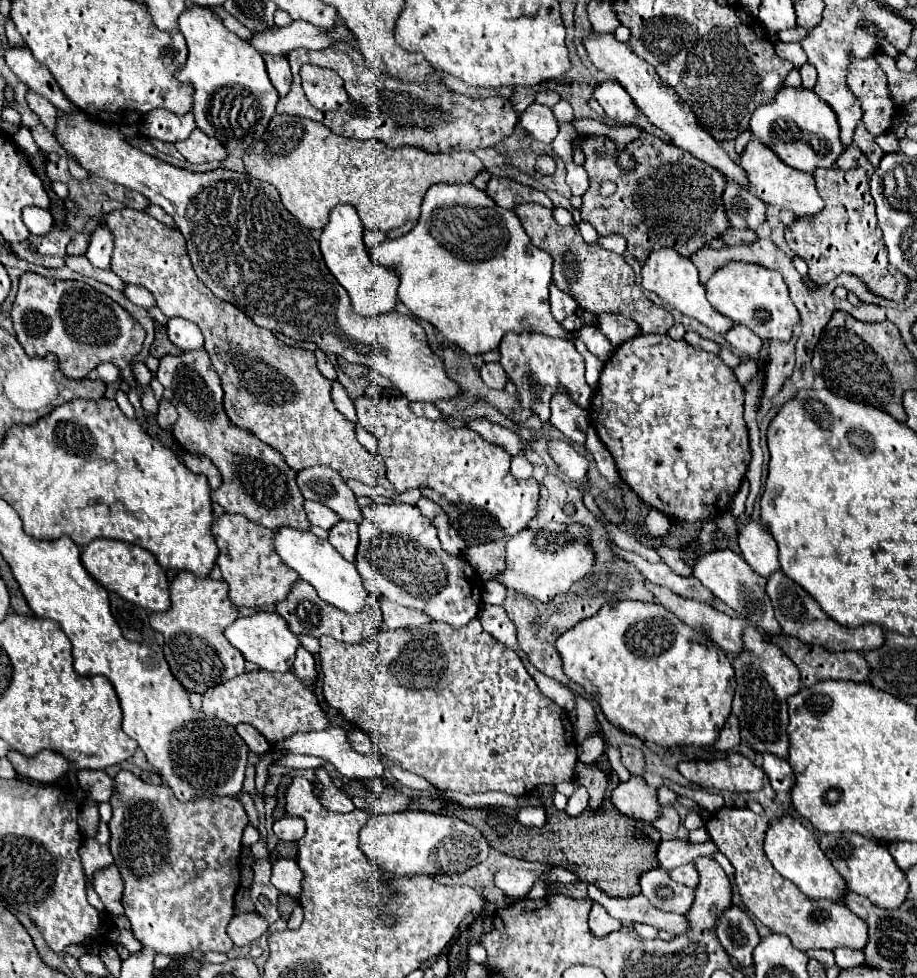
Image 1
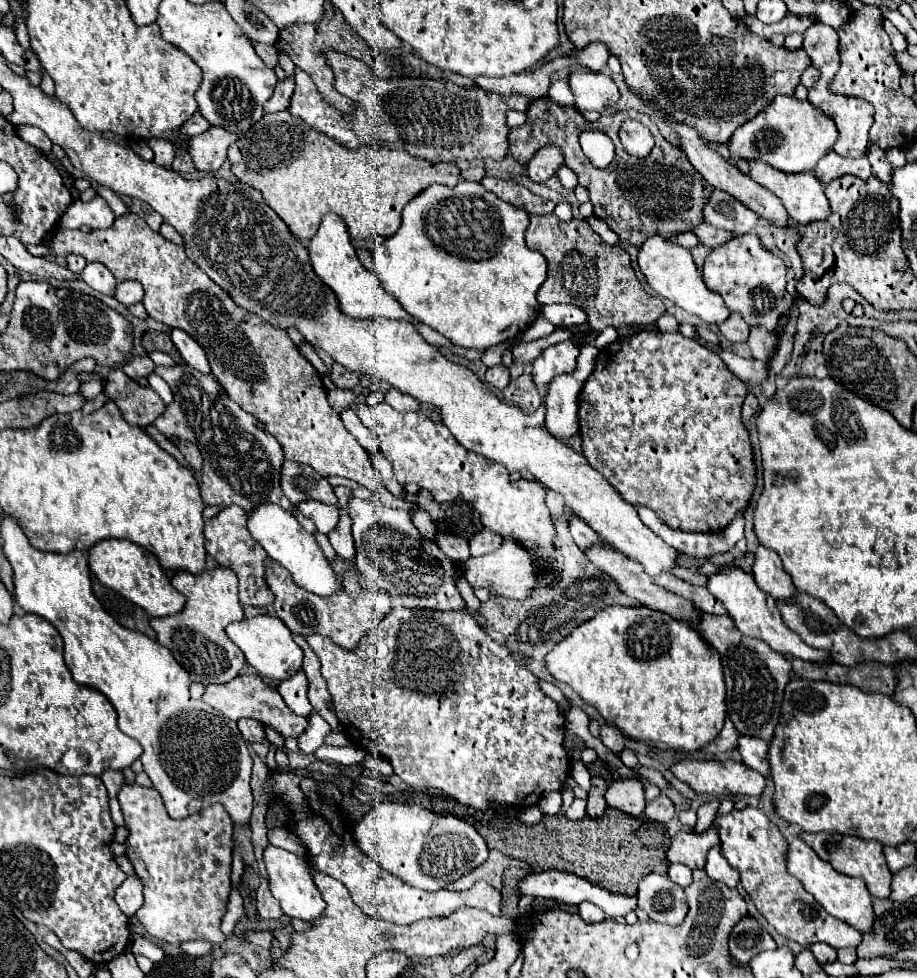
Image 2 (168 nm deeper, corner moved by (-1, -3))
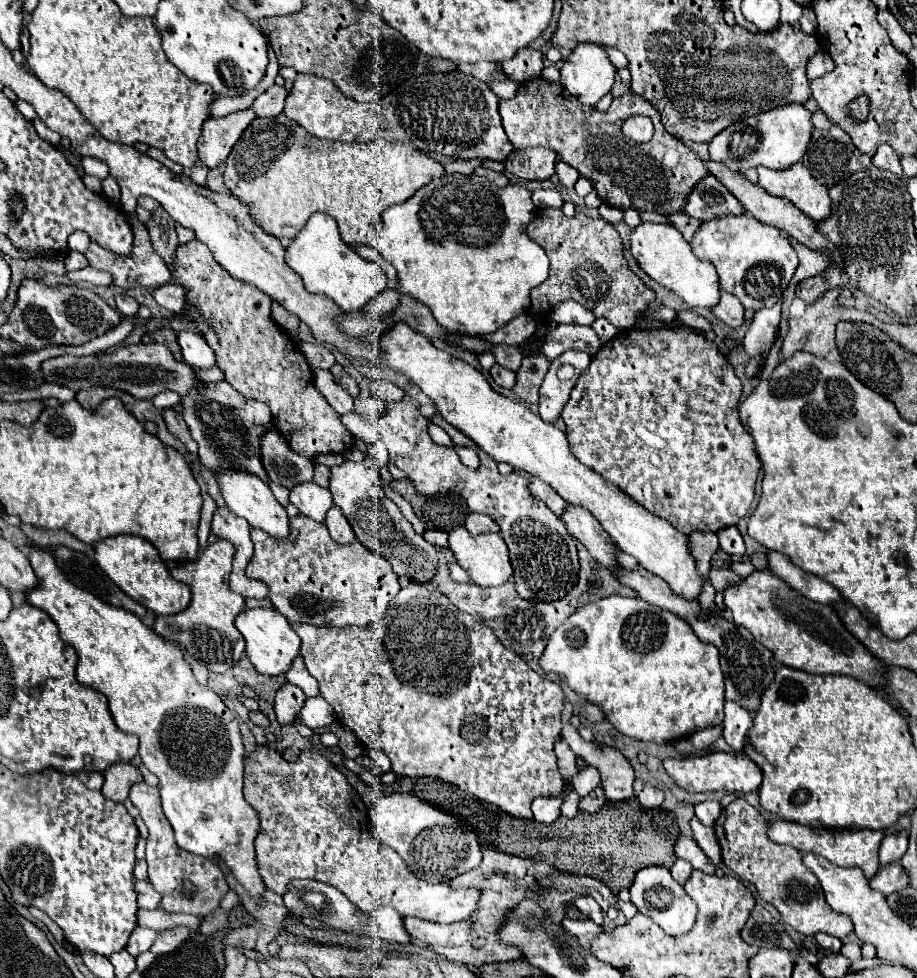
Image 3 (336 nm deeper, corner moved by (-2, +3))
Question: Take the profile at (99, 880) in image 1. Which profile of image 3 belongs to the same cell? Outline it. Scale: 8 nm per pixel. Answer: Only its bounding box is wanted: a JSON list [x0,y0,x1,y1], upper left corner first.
[135,880,161,910]

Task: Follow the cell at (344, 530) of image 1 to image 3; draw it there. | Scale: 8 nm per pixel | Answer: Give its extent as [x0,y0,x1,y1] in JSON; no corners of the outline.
[325,506,355,544]

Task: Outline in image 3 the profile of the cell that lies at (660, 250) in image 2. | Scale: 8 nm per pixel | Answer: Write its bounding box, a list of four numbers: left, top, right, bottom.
[631,222,721,308]

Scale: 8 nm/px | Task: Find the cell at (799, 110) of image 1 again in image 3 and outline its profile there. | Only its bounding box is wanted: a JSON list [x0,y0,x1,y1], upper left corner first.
[709,104,811,172]

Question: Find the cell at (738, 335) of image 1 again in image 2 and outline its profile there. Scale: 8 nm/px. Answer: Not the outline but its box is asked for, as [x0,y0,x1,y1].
[718,312,750,342]

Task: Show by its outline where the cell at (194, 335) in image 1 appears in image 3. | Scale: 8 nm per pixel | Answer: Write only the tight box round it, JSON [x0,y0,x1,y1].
[177,330,215,368]

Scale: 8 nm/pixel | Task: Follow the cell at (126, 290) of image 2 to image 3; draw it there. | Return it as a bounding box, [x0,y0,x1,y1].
[151,286,185,312]

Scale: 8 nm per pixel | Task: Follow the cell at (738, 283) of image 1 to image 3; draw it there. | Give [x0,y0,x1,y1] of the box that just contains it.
[691,214,797,310]

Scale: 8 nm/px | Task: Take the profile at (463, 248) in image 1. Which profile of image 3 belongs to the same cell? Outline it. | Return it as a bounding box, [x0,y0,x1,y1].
[363,174,549,336]

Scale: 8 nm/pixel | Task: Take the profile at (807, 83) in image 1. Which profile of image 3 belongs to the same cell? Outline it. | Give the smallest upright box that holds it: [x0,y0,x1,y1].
[807,48,835,80]

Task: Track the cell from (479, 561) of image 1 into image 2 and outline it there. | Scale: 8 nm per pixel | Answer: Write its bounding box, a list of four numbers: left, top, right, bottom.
[470,528,502,554]

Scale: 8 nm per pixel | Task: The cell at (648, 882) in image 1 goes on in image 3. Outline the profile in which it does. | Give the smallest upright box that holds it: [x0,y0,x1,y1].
[629,866,697,936]

